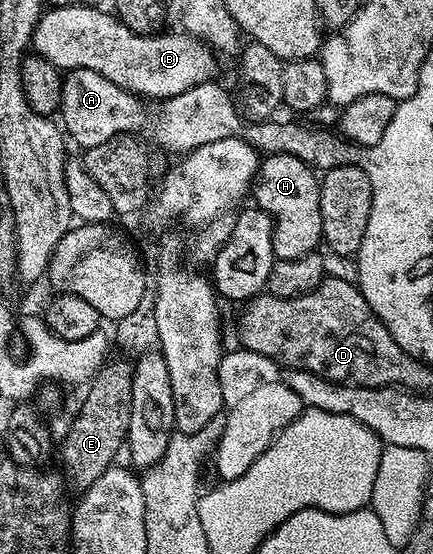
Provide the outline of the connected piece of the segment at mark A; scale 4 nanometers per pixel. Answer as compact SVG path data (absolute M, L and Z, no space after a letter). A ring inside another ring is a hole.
M78 68L77 70L69 70L67 73L63 75L64 83L62 84L62 100L60 101L60 117L62 116L62 126L67 134L67 137L72 141L72 139L80 145L81 149L88 149L90 147L94 147L97 144L104 144L106 140L112 138L114 135L118 135L120 133L130 133L134 136L140 137L145 141L150 142L152 140L154 143L158 144L160 147L170 150L172 152L178 152L177 154L185 154L192 151L196 147L200 147L202 144L210 144L214 143L216 140L220 139L228 139L228 138L243 138L247 143L250 143L251 146L255 147L261 153L265 155L269 154L292 154L298 156L304 163L311 166L313 169L316 169L320 172L326 172L332 167L341 166L341 165L357 165L362 158L361 149L355 143L351 143L347 140L343 140L339 135L333 134L330 132L326 132L324 130L316 130L314 128L308 128L306 126L298 126L294 122L278 122L276 118L269 118L264 121L251 121L248 125L243 120L241 113L239 112L238 106L236 110L236 106L232 103L232 98L227 94L226 91L223 90L222 87L219 86L219 81L213 80L210 82L203 82L202 84L198 84L194 88L190 88L186 92L182 92L181 94L176 94L173 98L165 98L159 104L144 104L148 106L140 106L141 99L137 97L135 94L131 94L129 90L124 90L118 84L114 84L110 80L106 80L106 76L102 76L98 72L94 72L90 68Z

